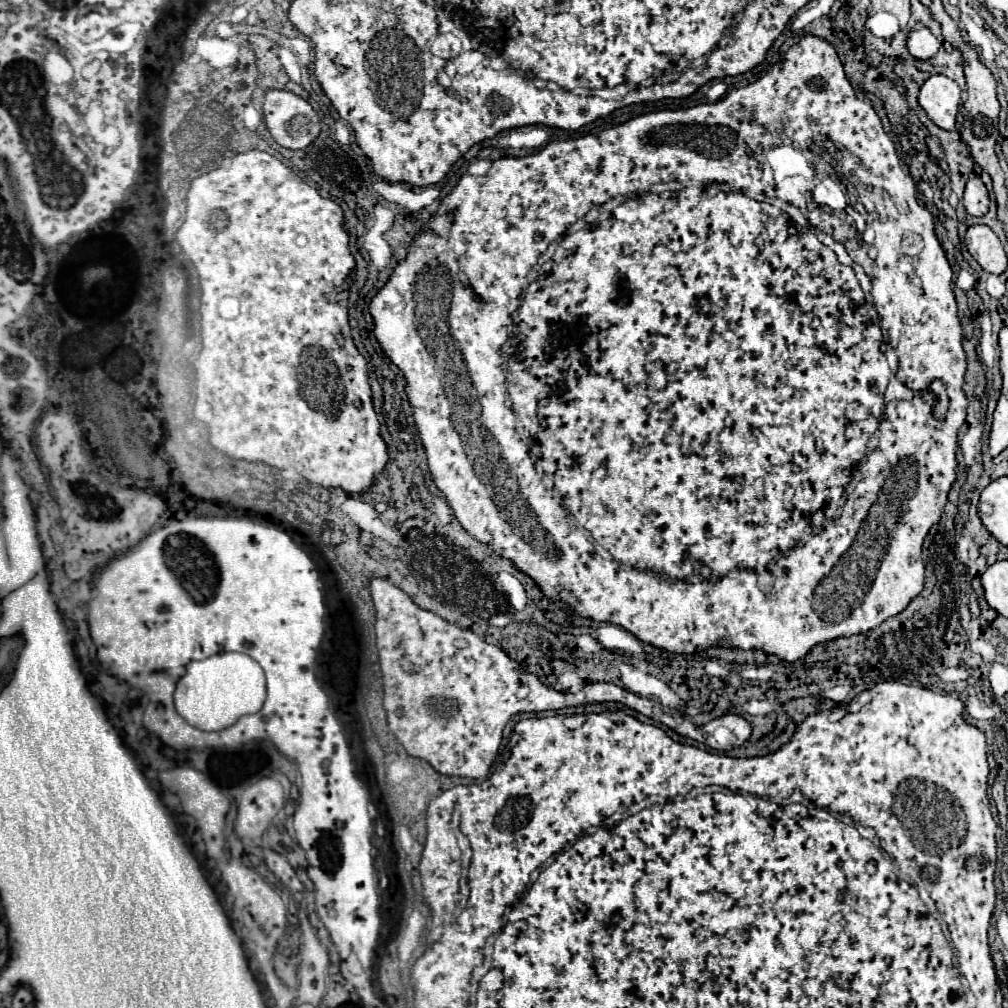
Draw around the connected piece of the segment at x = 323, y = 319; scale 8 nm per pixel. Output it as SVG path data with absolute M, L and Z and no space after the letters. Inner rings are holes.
M249 150L237 154L233 164L227 168L217 168L209 174L203 174L191 182L187 194L187 214L185 222L177 232L177 244L193 262L199 284L201 284L201 338L203 350L195 362L197 374L197 400L193 414L197 420L203 420L209 426L209 442L219 452L251 462L265 462L275 468L291 468L299 472L305 480L343 488L345 492L363 492L367 490L375 476L383 470L387 456L387 446L379 436L379 420L371 406L371 388L367 378L367 362L357 352L349 318L347 318L347 296L349 296L349 282L355 270L355 260L349 252L349 236L343 230L343 212L339 204L319 196L315 188L311 188L305 180L301 180L291 168L287 168L281 160L267 152Z

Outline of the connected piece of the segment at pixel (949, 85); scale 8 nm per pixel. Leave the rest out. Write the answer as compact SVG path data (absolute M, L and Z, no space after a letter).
M931 76L919 92L919 104L927 116L943 130L955 130L955 116L961 102L961 90L951 78Z

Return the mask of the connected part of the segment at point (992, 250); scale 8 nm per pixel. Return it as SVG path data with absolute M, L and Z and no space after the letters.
M969 226L965 244L969 254L985 272L1003 274L1007 270L1007 254L1003 250L1003 244L989 226Z

